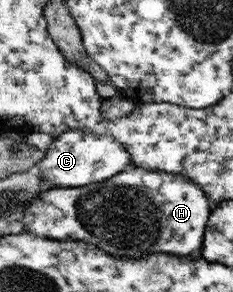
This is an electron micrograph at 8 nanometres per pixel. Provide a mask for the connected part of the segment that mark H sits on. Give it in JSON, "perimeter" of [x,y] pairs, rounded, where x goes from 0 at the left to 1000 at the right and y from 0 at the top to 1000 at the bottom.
{"perimeter":[[[562,568],[451,623],[185,654],[107,716],[103,795],[262,829],[391,832],[498,880],[717,866],[867,884],[906,729],[897,671],[828,616]]]}

